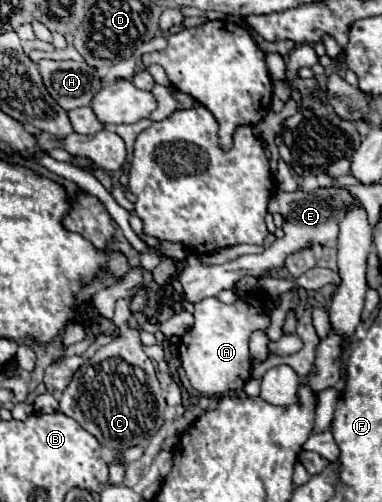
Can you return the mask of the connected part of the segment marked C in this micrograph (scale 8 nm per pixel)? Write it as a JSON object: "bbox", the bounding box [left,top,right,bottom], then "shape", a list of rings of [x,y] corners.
{"bbox":[60,299,166,451],"shape":[[[118,299],[112,321],[118,325],[120,337],[102,347],[88,363],[78,369],[66,391],[60,395],[60,411],[78,421],[110,451],[124,451],[126,447],[140,445],[156,435],[164,423],[166,401],[156,379],[156,369],[142,351],[140,335],[128,325],[130,311],[124,299]]]}

